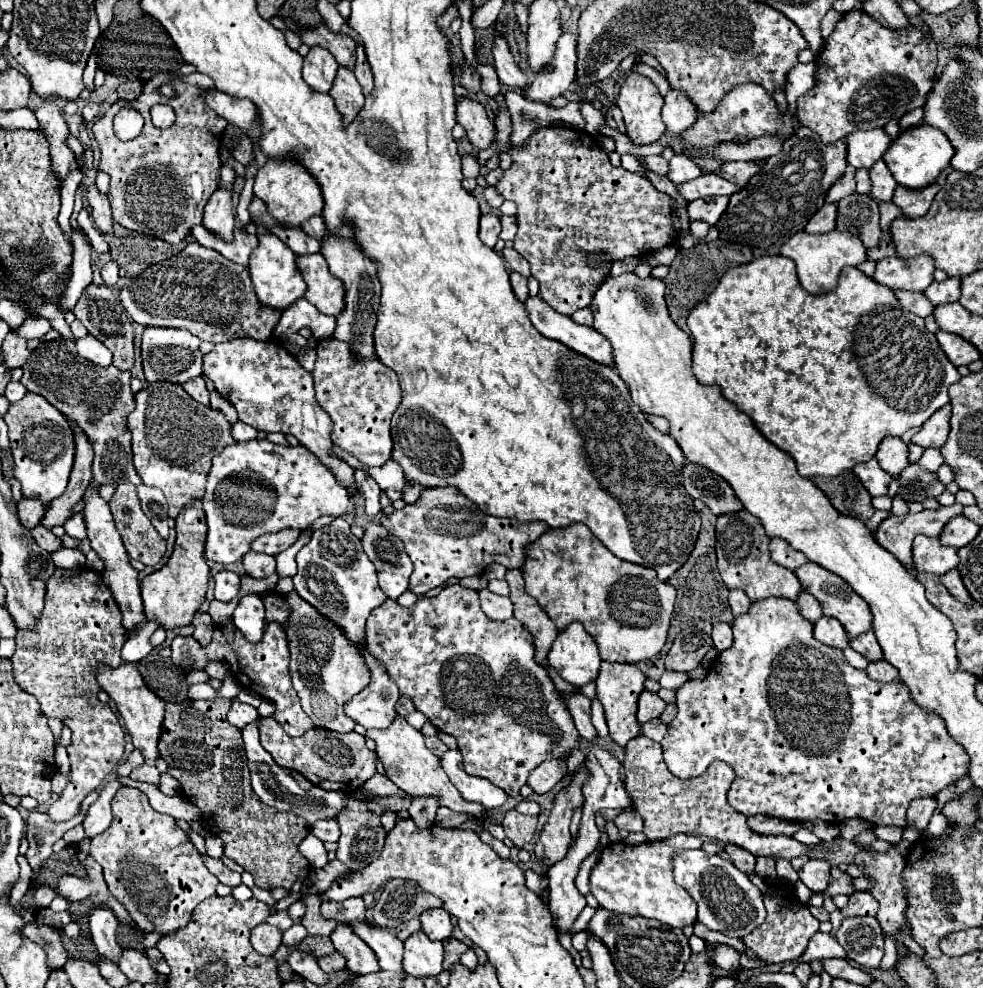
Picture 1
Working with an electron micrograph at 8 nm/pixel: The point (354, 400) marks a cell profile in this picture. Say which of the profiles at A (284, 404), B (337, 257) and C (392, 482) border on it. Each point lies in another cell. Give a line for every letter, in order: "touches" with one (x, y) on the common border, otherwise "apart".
A: touches (323, 408)
B: touches (351, 351)
C: touches (380, 464)

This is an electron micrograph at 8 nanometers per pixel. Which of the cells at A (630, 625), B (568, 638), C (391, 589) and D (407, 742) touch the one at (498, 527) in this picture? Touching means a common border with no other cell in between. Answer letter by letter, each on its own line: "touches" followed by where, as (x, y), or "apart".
A: touches (528, 544)
B: apart
C: touches (404, 549)
D: apart

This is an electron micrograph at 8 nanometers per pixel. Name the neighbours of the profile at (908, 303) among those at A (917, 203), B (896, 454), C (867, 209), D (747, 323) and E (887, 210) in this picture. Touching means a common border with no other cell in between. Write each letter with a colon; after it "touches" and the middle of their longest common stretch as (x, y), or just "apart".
A: apart
B: apart
C: apart
D: touches (907, 309)
E: apart

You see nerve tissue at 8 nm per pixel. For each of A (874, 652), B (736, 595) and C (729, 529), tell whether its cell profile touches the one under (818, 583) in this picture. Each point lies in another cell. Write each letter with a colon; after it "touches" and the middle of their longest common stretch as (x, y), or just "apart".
A: touches (861, 633)
B: apart
C: touches (798, 580)

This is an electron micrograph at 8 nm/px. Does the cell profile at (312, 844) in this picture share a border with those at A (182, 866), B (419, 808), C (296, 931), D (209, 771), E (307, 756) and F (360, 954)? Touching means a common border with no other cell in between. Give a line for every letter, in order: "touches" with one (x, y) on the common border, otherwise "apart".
A: apart
B: apart
C: apart
D: touches (303, 854)
E: apart
F: apart

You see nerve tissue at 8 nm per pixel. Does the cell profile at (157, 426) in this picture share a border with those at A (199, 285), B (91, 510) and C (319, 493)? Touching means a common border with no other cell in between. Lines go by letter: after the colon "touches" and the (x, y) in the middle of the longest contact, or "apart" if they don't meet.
A: apart
B: apart
C: touches (210, 467)

